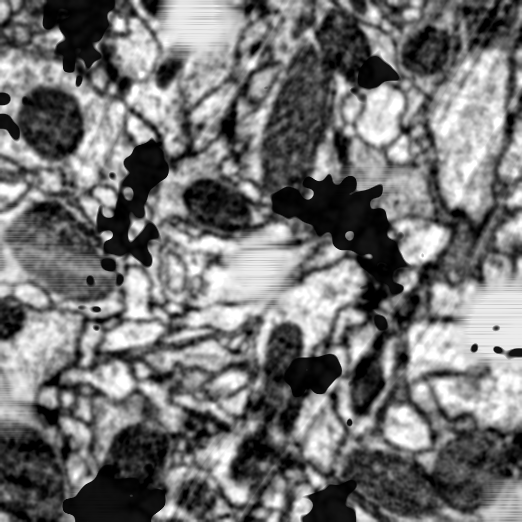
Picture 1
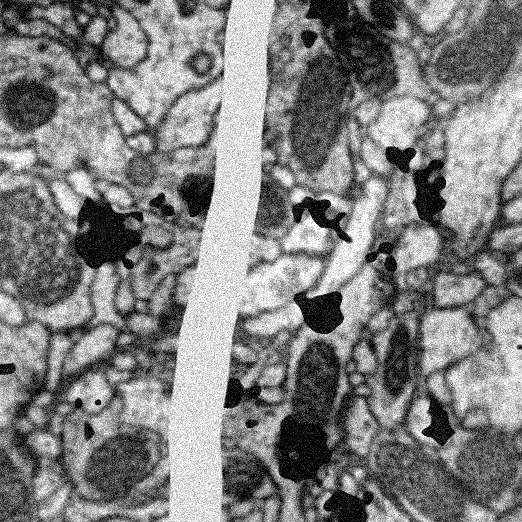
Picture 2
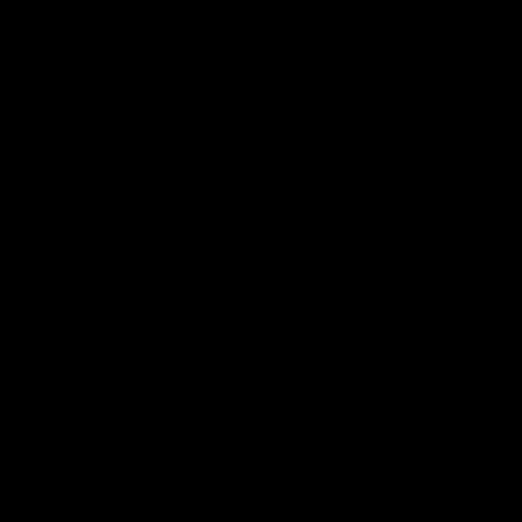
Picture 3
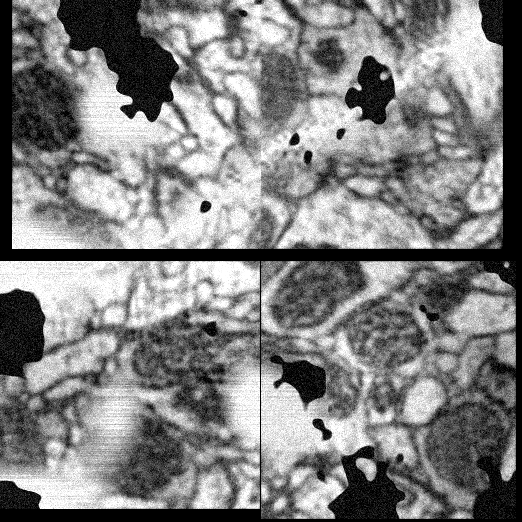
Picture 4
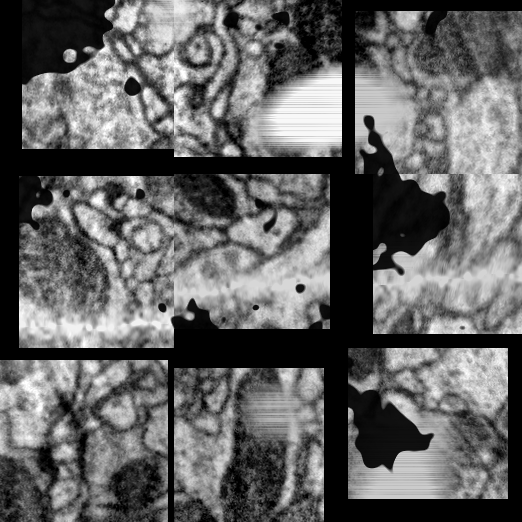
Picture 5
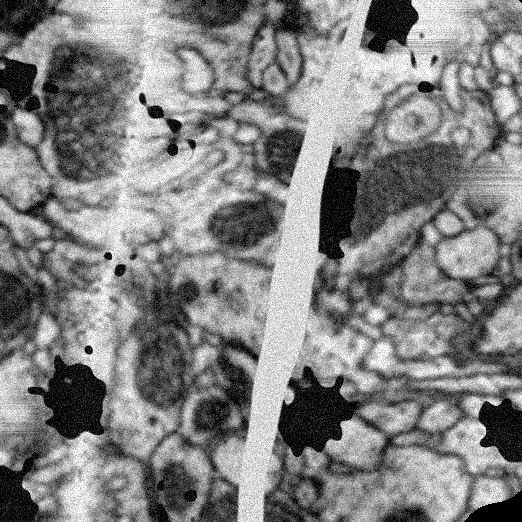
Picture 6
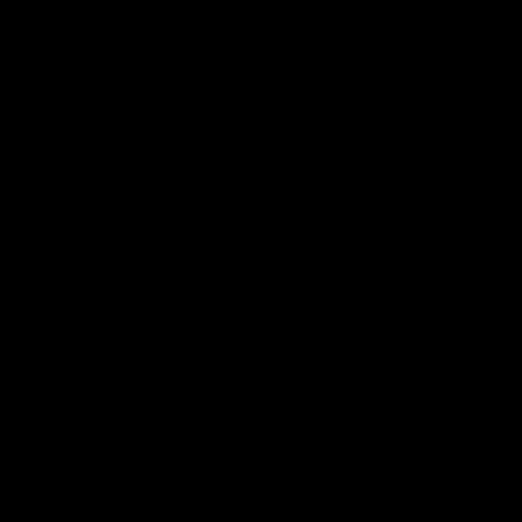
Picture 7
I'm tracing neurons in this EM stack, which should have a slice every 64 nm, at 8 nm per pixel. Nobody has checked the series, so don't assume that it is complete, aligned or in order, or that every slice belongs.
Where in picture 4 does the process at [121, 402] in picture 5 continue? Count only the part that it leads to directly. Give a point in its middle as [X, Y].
[89, 356]

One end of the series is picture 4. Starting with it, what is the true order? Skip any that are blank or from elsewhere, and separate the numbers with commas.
4, 6, 1, 2, 5

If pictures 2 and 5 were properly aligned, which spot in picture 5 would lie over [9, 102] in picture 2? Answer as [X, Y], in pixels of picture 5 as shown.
[43, 83]

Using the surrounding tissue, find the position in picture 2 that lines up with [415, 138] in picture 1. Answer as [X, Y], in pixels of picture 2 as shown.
[430, 147]

